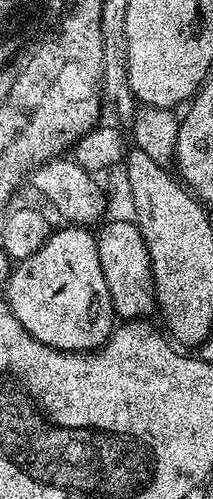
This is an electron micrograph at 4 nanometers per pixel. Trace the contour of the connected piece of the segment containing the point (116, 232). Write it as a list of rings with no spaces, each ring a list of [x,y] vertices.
[[[112,221],[104,225],[100,233],[95,234],[96,246],[98,247],[98,263],[102,263],[102,275],[106,279],[106,287],[110,291],[112,308],[115,316],[120,319],[144,319],[149,316],[148,312],[157,308],[155,281],[152,278],[151,257],[147,251],[147,245],[143,241],[143,235],[136,223],[128,221]]]

